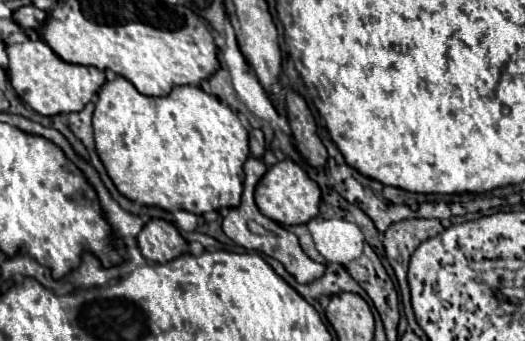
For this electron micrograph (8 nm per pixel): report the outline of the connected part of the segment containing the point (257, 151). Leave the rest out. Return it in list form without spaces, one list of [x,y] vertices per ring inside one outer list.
[[[251,128],[249,130],[249,146],[251,146],[251,154],[261,158],[265,152],[265,140],[263,140],[263,132],[259,128]]]

